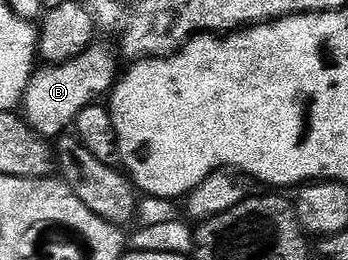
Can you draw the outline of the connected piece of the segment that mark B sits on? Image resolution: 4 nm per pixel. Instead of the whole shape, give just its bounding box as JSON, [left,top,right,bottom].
[22,42,120,138]

